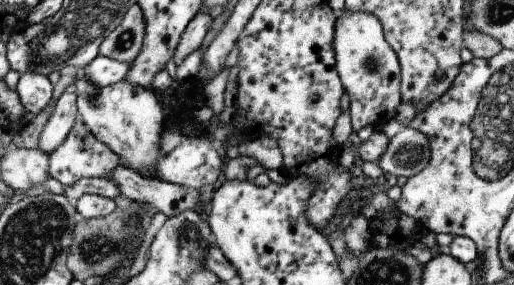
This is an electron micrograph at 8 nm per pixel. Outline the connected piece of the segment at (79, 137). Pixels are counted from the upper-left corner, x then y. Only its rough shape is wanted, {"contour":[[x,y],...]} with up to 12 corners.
{"contour":[[77,118],[48,156],[64,186],[127,166]]}

